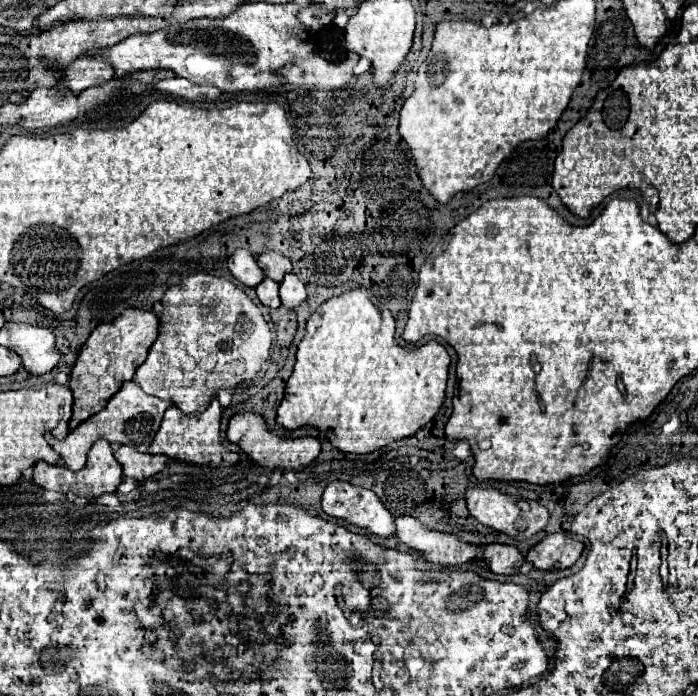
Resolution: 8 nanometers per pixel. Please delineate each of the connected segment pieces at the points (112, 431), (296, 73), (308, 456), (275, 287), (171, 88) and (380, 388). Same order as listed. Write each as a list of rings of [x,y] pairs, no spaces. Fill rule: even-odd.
[[[125,382],[123,388],[109,400],[105,410],[91,416],[83,424],[79,424],[75,430],[69,432],[69,436],[65,440],[59,442],[53,436],[47,436],[47,438],[51,440],[51,446],[61,454],[61,458],[65,460],[65,464],[71,470],[81,470],[87,464],[89,448],[101,438],[105,438],[113,446],[129,444],[129,446],[137,448],[139,452],[147,452],[147,448],[149,448],[149,444],[151,444],[151,440],[153,440],[167,408],[171,408],[169,400],[161,400],[161,398],[145,394],[137,382]]]
[[[353,52],[347,56],[347,60],[343,60],[339,64],[327,62],[325,58],[313,54],[311,58],[299,60],[291,68],[285,66],[279,74],[281,74],[283,82],[307,84],[307,86],[317,86],[317,88],[333,90],[333,88],[341,88],[341,86],[351,82],[353,66],[357,64],[357,60],[359,60],[359,56],[353,54]]]
[[[243,412],[243,414],[235,414],[229,422],[229,428],[227,428],[227,440],[231,444],[237,444],[255,464],[259,464],[261,468],[269,468],[269,470],[305,470],[317,456],[319,456],[319,442],[315,438],[279,438],[275,434],[271,434],[267,430],[267,424],[265,420],[255,414],[255,412]]]
[[[265,278],[255,290],[257,290],[257,298],[261,300],[263,306],[269,306],[269,308],[279,308],[281,306],[281,300],[279,300],[279,284],[275,284],[273,280]]]
[[[171,78],[171,80],[159,80],[155,84],[155,90],[183,98],[183,100],[217,100],[221,96],[221,90],[213,84],[193,84],[185,78]]]
[[[351,290],[351,292],[345,292],[337,298],[331,298],[327,302],[323,302],[313,314],[311,318],[307,320],[307,332],[305,332],[305,338],[301,340],[299,344],[299,350],[297,350],[297,362],[295,362],[295,368],[293,368],[293,374],[287,382],[287,388],[285,388],[285,396],[277,408],[277,424],[281,424],[287,432],[295,432],[295,430],[301,430],[301,428],[317,428],[319,432],[325,434],[325,438],[331,442],[333,448],[341,450],[341,452],[347,452],[347,454],[369,454],[369,452],[375,452],[395,440],[401,440],[401,438],[409,438],[413,436],[417,430],[421,430],[429,420],[433,420],[433,416],[439,412],[439,408],[443,406],[445,402],[445,386],[447,386],[447,378],[449,378],[449,354],[447,350],[437,344],[437,342],[429,342],[421,348],[401,348],[397,346],[395,342],[395,318],[391,316],[391,312],[387,308],[383,308],[377,298],[371,294],[371,290]]]

